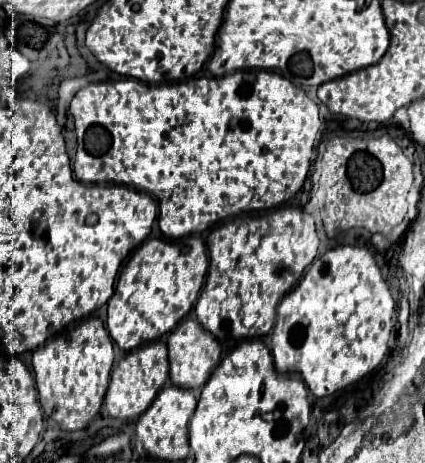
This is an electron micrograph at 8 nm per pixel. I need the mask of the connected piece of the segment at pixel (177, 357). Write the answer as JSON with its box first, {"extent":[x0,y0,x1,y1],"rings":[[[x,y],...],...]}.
{"extent":[168,318,220,388],"rings":[[[184,318],[168,336],[168,358],[170,358],[170,380],[172,384],[180,384],[180,388],[198,388],[204,386],[210,378],[212,370],[220,362],[220,342],[200,328],[196,318]]]}

